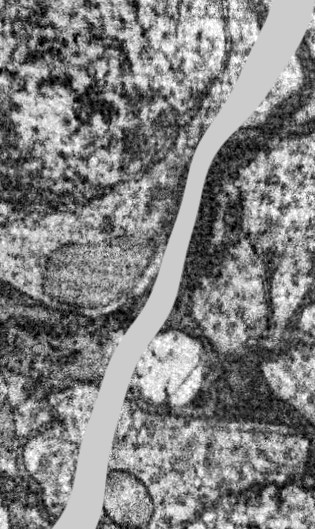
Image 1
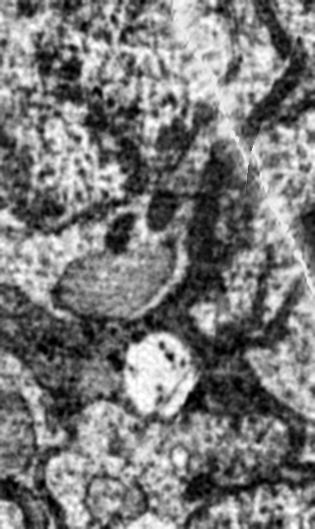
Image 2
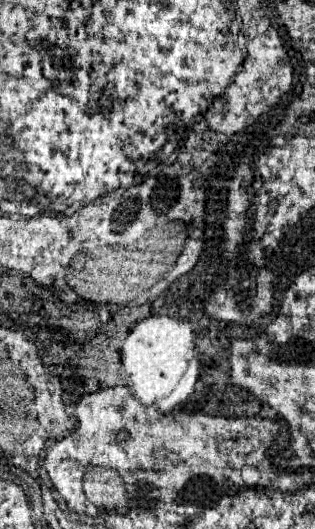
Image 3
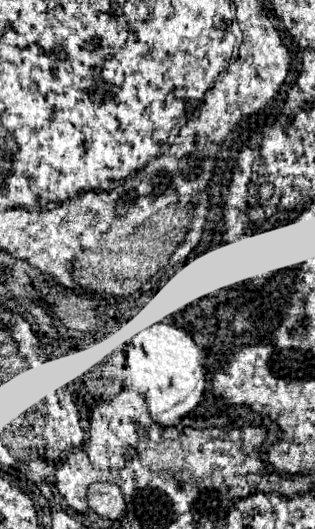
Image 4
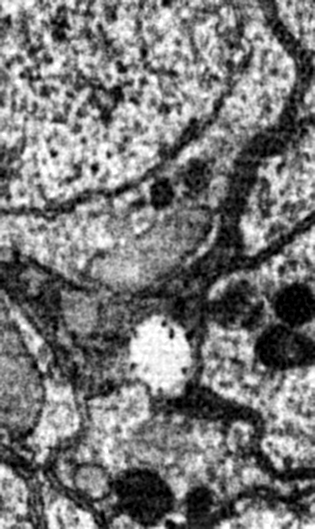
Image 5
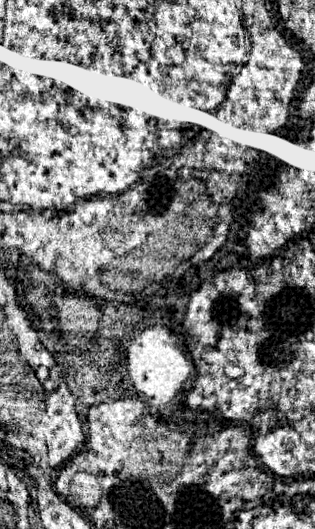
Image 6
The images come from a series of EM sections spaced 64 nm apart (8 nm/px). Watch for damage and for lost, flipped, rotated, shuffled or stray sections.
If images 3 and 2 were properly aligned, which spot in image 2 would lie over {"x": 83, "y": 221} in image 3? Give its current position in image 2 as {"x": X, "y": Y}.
{"x": 82, "y": 233}

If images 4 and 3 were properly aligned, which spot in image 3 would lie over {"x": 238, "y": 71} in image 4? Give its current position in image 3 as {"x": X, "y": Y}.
{"x": 245, "y": 84}

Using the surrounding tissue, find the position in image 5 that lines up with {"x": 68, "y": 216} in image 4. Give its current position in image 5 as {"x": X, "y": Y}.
{"x": 71, "y": 222}

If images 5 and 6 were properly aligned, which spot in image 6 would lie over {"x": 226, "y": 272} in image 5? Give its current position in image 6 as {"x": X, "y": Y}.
{"x": 224, "y": 279}

